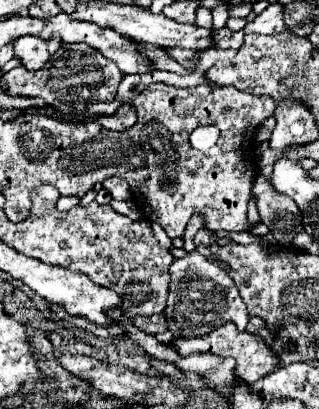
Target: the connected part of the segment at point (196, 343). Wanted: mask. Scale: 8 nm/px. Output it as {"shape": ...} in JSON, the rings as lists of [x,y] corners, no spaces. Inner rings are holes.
{"shape":[[[224,324],[224,326],[216,328],[214,332],[200,336],[200,338],[172,338],[170,344],[182,356],[188,356],[192,352],[210,352],[216,356],[232,356],[236,360],[234,374],[238,376],[238,380],[246,380],[248,384],[254,384],[256,380],[274,372],[278,368],[278,362],[280,362],[278,354],[274,350],[270,350],[260,336],[254,336],[250,332],[238,332],[238,328],[234,328],[234,324]]]}

